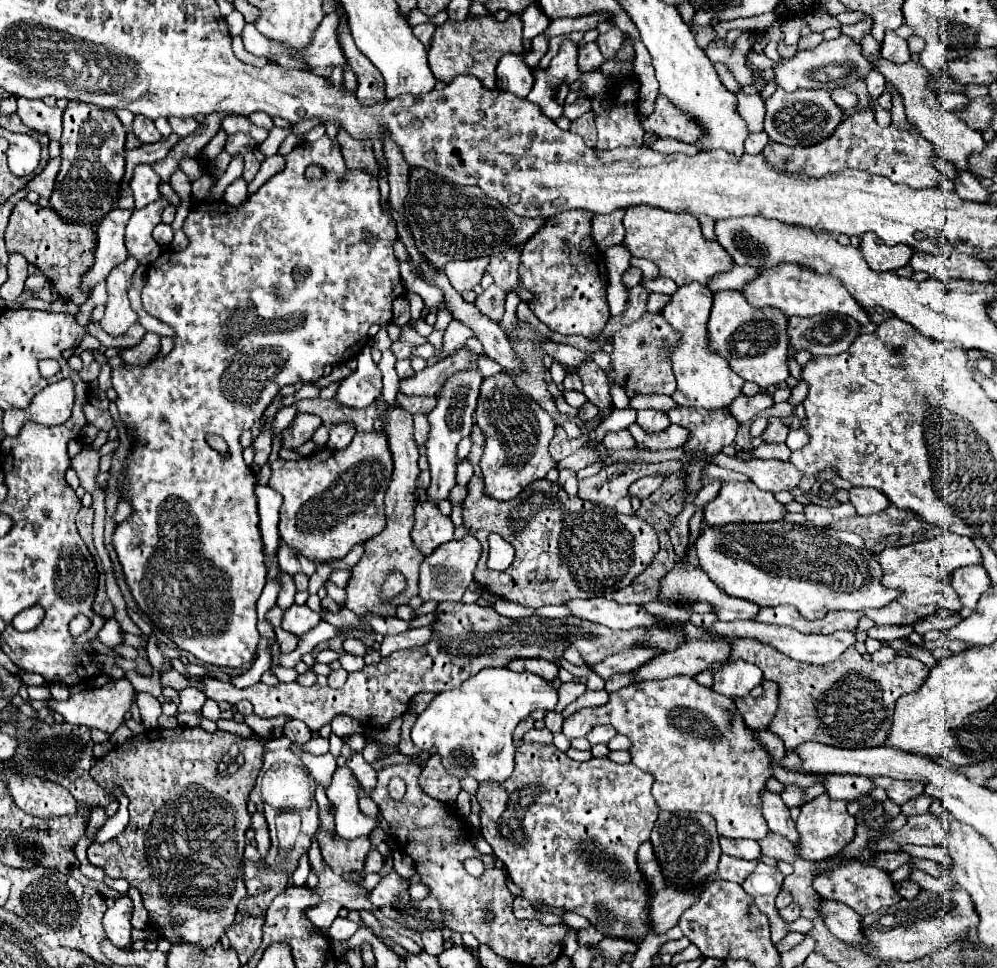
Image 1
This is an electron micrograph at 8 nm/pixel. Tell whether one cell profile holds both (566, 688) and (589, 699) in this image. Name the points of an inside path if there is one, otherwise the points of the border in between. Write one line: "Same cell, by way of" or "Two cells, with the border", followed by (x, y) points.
Two cells, with the border (562, 713), (572, 701), (576, 701), (588, 689)

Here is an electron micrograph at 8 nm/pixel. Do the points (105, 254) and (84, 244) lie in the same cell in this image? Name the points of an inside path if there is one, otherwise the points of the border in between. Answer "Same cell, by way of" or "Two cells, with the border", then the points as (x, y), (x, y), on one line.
Two cells, with the border (90, 293), (88, 293), (87, 290), (83, 290), (82, 283), (83, 276), (93, 267), (94, 264), (97, 249), (97, 226)

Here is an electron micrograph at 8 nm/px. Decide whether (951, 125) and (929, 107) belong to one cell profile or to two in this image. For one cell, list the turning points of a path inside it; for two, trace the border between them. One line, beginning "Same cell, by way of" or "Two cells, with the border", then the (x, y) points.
Same cell, by way of (939, 118)

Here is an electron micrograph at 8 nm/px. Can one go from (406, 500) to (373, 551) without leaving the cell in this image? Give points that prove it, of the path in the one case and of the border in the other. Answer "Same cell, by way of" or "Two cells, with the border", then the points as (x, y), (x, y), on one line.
Same cell, by way of (380, 541)

